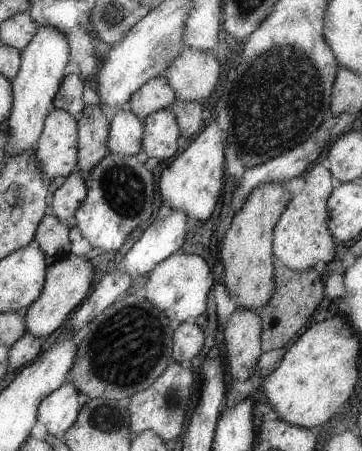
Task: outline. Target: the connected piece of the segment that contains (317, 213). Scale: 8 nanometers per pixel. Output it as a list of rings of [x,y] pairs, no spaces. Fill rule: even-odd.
[[[323,163],[313,165],[311,171],[305,173],[305,186],[299,195],[292,197],[275,228],[272,246],[275,247],[276,264],[288,266],[296,271],[305,271],[321,261],[329,263],[335,259],[335,239],[331,237],[327,225],[327,199],[331,191],[340,184]]]

